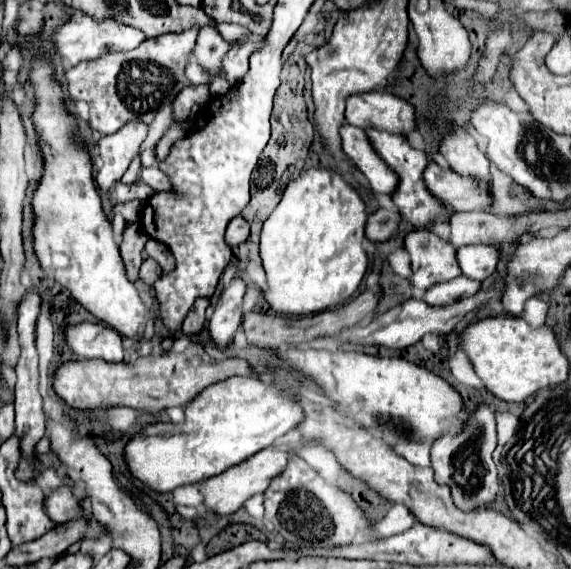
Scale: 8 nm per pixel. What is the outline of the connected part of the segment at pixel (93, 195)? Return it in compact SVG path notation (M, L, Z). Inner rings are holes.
M38 63L32 71L32 79L34 79L34 89L36 89L36 111L34 111L34 123L36 129L40 133L40 147L44 153L44 177L40 181L40 185L34 191L34 251L40 259L42 269L52 275L58 283L62 283L72 297L84 307L88 309L94 317L98 317L98 321L106 323L108 327L116 329L122 337L128 339L140 339L144 333L144 317L146 317L146 305L140 299L140 293L136 289L134 283L128 281L126 271L124 271L124 263L118 251L118 245L114 241L114 231L110 221L106 219L104 211L102 211L102 203L100 203L100 193L94 185L94 177L92 177L92 163L88 153L84 151L82 145L78 145L72 139L72 129L76 127L74 117L68 115L68 111L62 107L62 89L60 85L52 79L52 67L46 63Z

